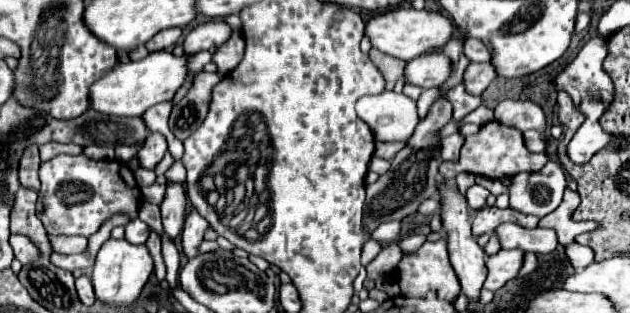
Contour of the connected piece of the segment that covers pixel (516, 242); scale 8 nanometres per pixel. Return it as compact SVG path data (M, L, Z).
M502 223L494 229L498 235L500 249L520 249L532 253L552 253L558 245L556 233L552 229L524 229L516 223Z

